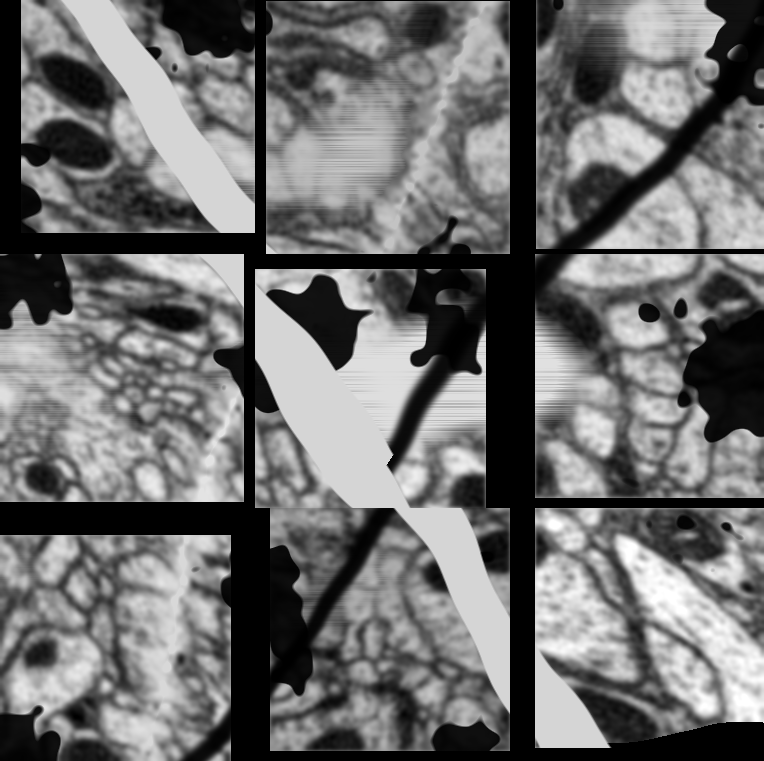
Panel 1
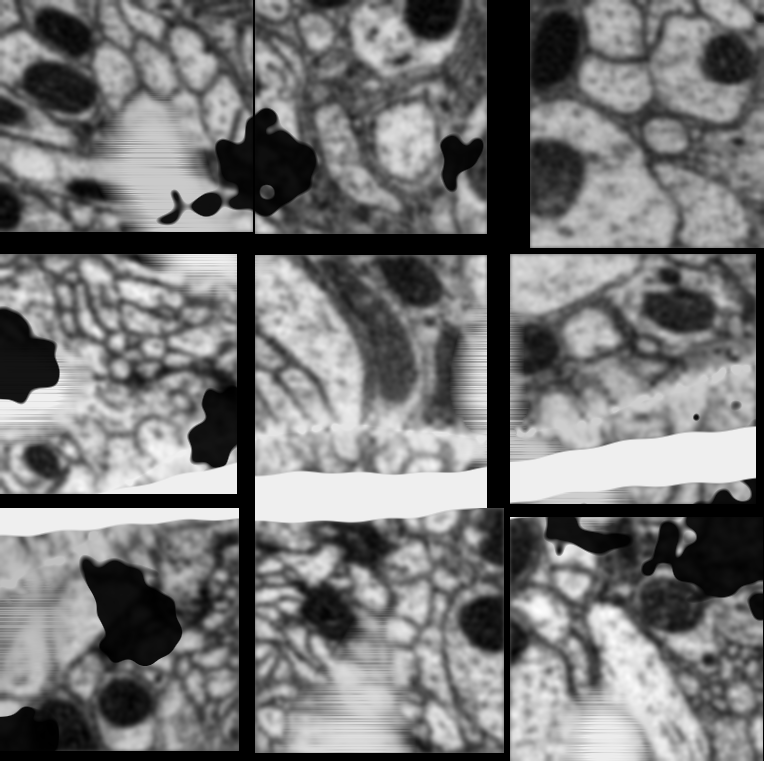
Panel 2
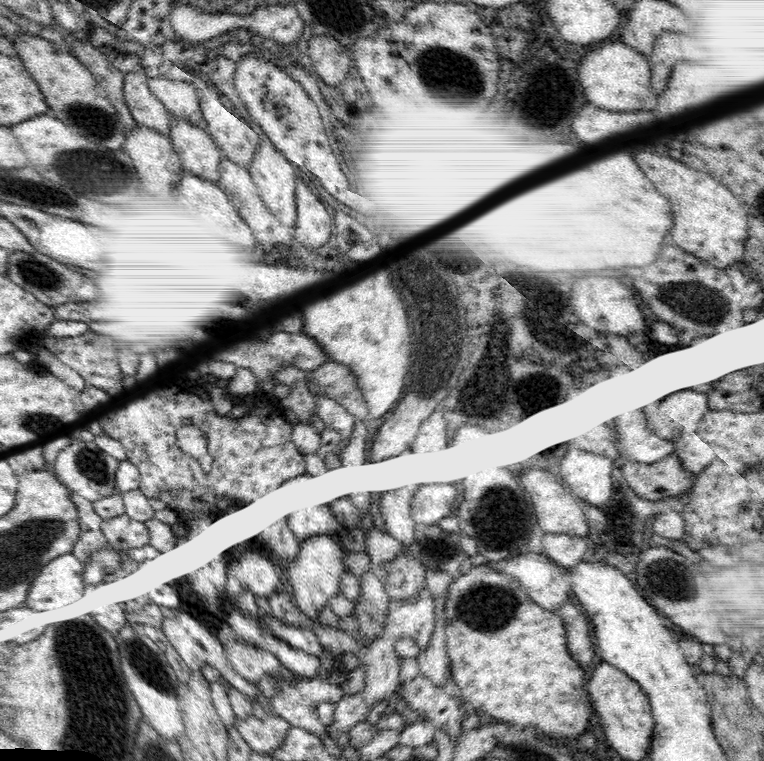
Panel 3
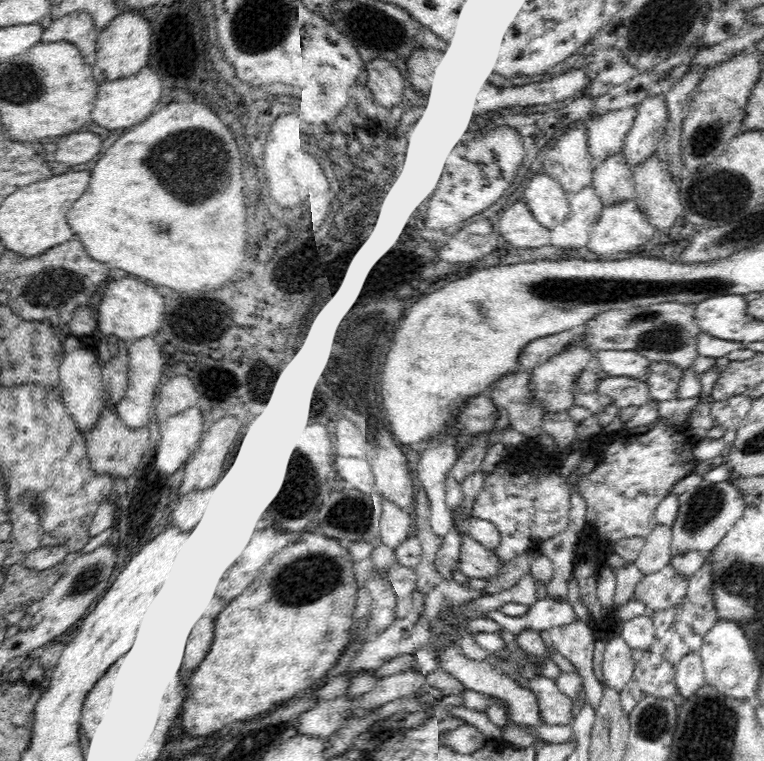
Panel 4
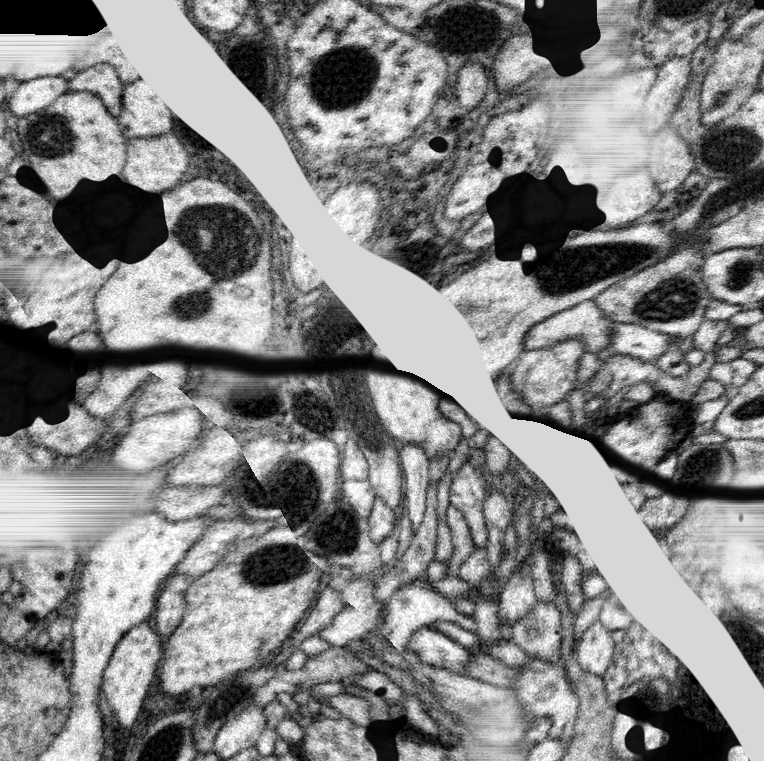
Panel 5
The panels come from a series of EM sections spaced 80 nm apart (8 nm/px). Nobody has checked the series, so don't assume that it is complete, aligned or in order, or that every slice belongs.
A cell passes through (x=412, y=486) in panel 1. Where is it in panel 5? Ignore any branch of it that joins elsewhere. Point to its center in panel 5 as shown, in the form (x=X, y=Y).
(x=361, y=496)

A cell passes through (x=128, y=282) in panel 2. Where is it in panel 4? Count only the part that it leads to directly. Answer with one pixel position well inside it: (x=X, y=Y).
(x=632, y=365)

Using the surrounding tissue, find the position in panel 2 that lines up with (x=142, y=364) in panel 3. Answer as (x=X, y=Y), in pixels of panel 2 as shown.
(x=74, y=301)

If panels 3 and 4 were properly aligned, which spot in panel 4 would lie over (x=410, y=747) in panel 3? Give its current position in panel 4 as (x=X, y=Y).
(x=406, y=697)

